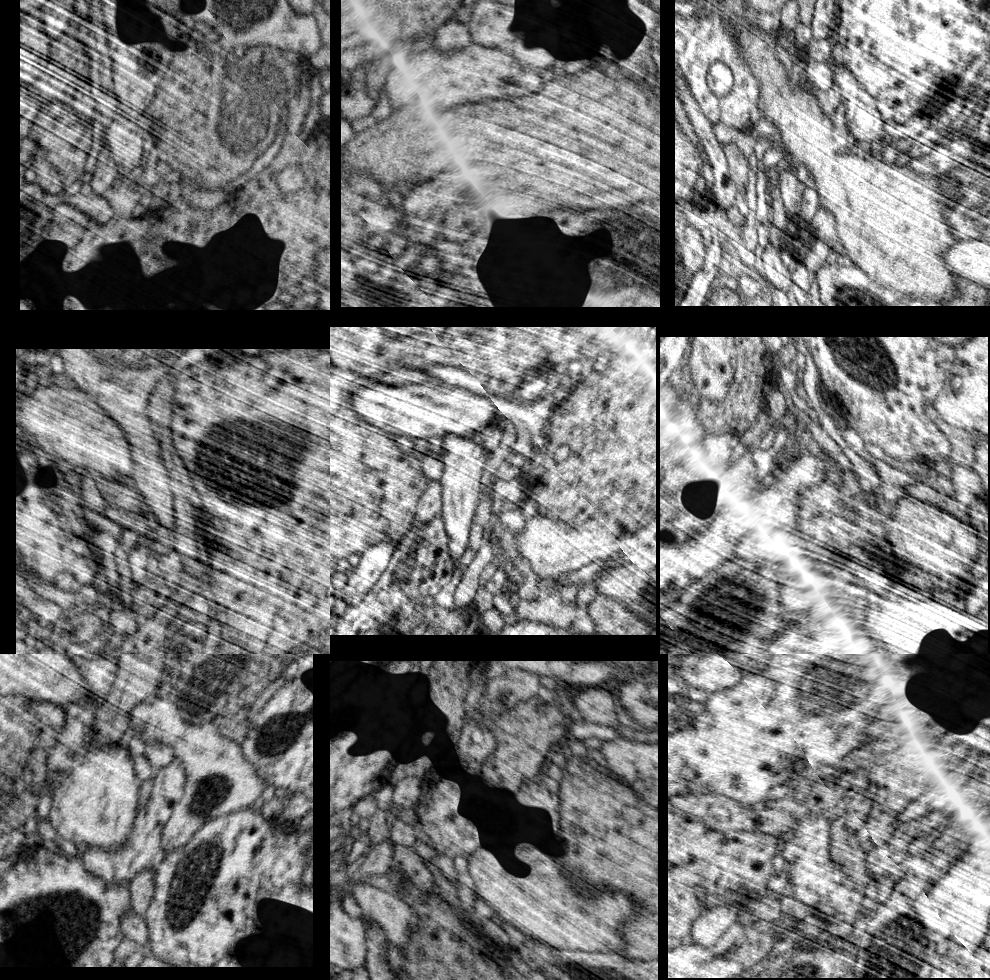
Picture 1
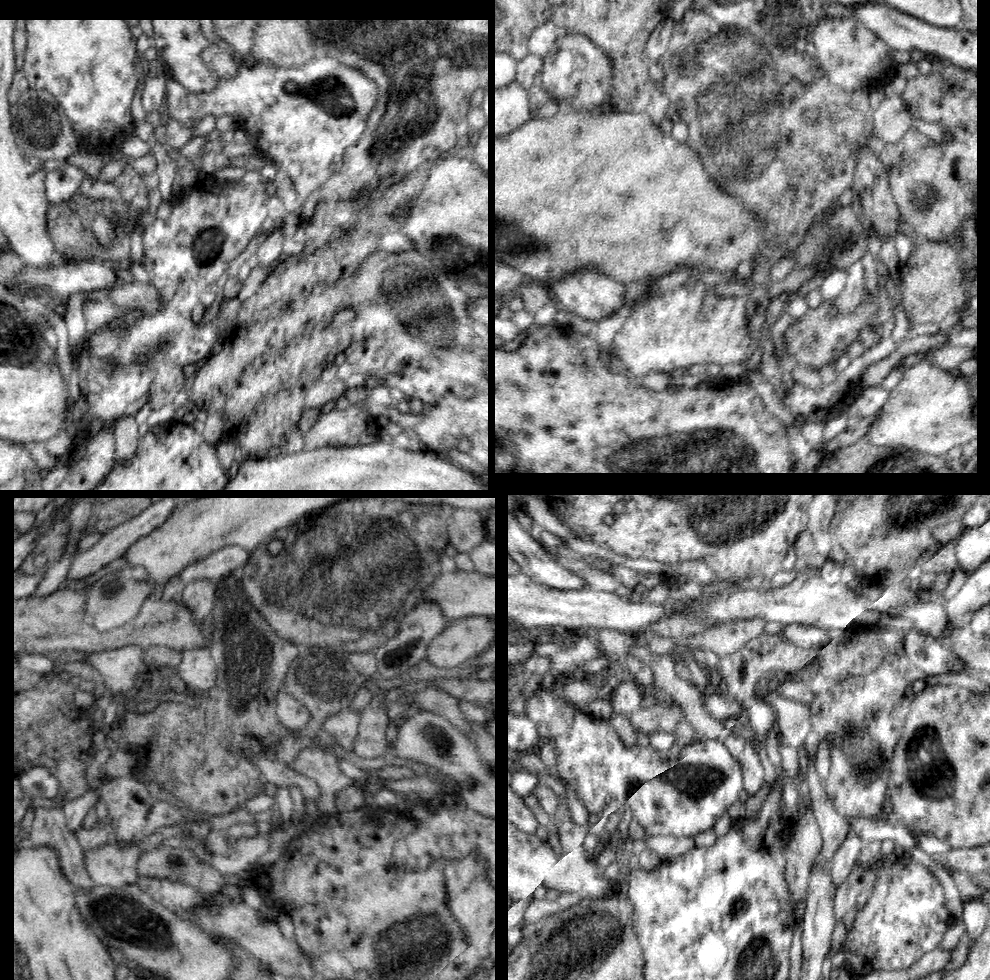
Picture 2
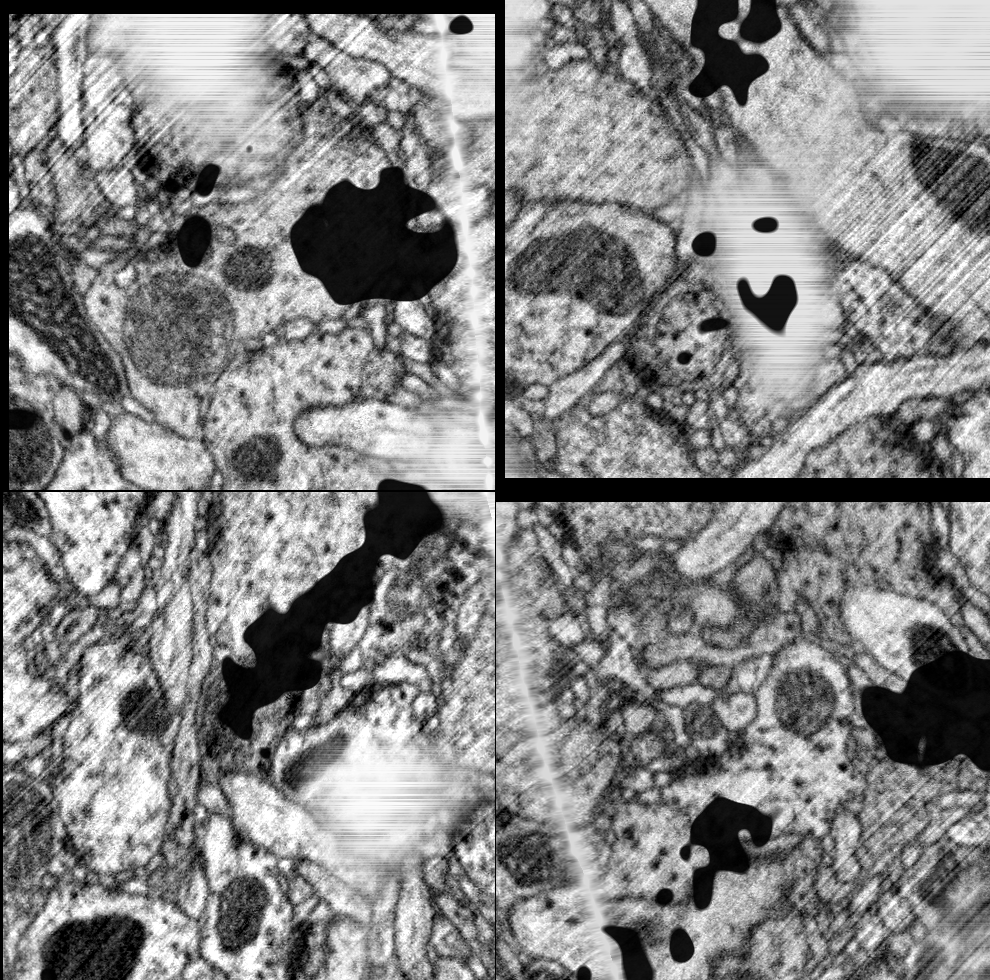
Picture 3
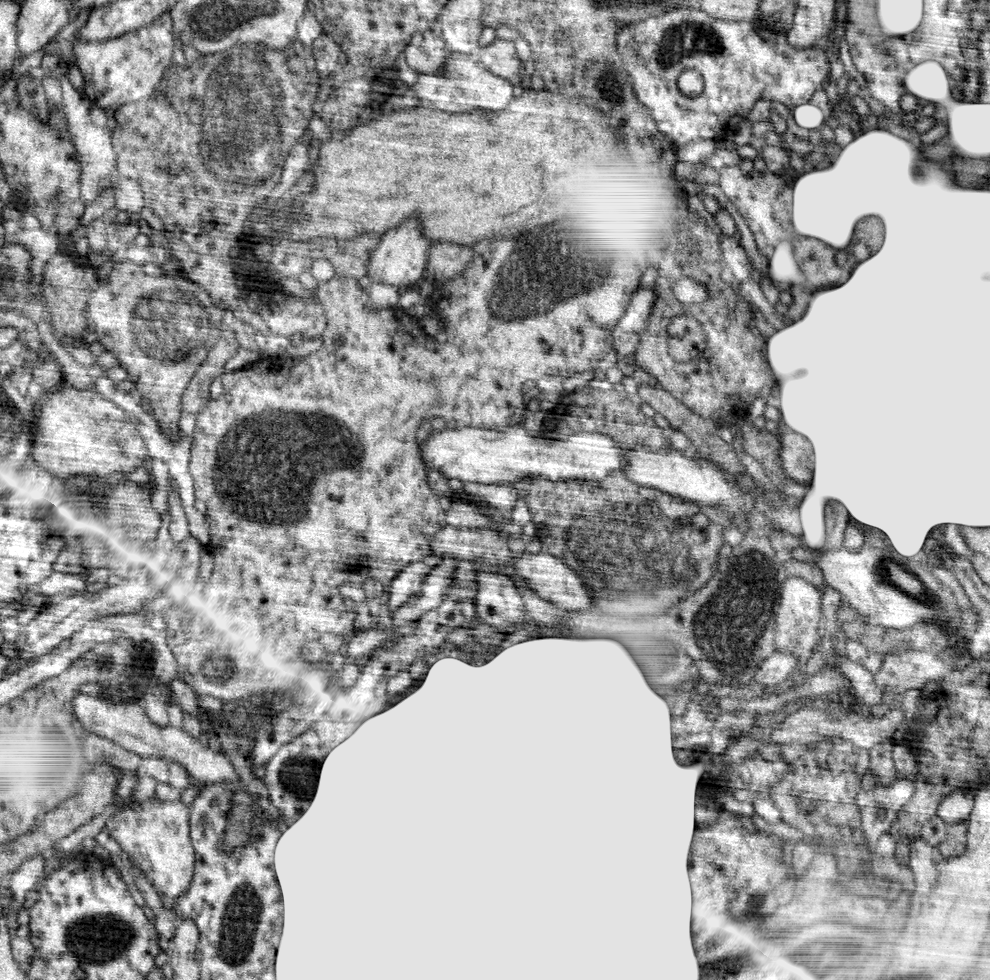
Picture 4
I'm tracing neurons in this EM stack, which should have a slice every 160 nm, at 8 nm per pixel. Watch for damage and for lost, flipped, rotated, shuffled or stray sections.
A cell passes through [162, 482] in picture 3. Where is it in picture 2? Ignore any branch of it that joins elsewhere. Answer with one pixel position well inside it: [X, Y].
[929, 416]

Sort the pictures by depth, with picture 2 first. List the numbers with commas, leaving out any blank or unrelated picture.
2, 4, 1, 3

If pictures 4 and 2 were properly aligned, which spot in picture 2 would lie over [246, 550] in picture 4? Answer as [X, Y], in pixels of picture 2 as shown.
[750, 564]

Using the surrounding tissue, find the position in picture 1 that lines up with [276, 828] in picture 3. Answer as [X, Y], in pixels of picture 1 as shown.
[247, 787]

